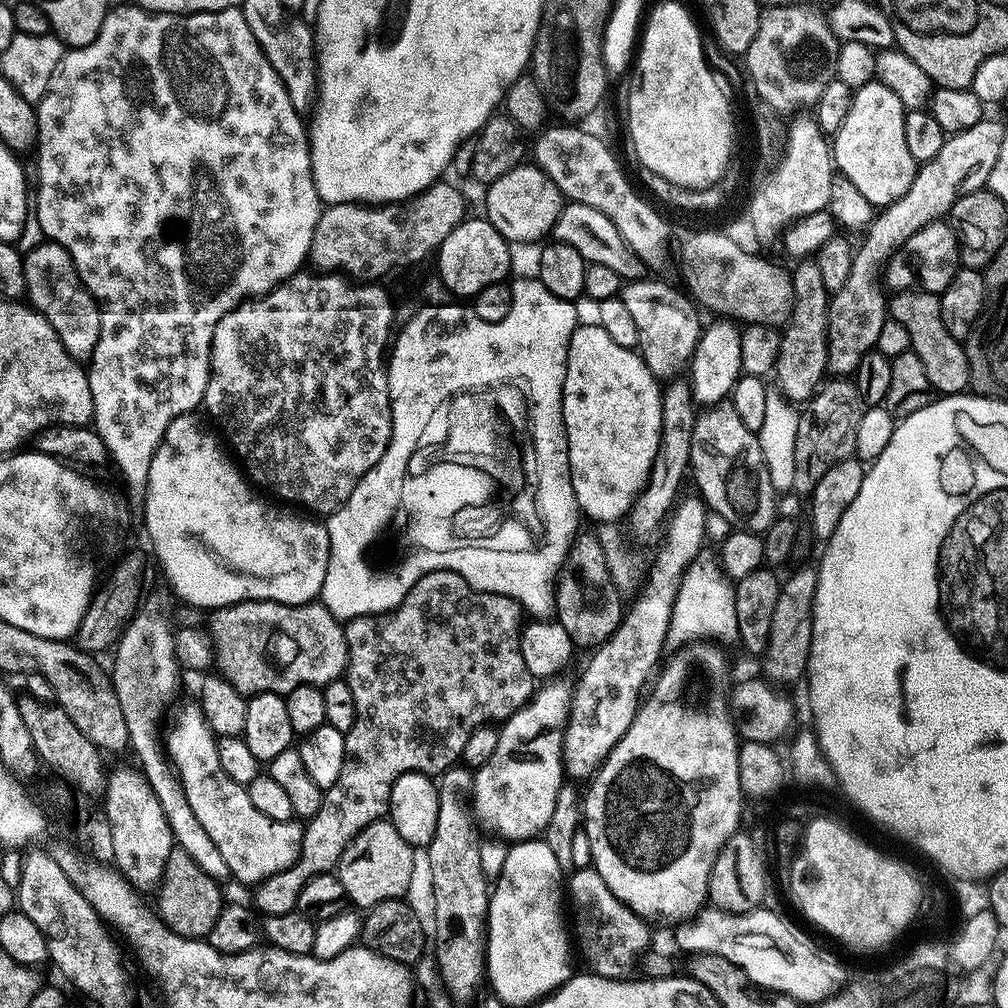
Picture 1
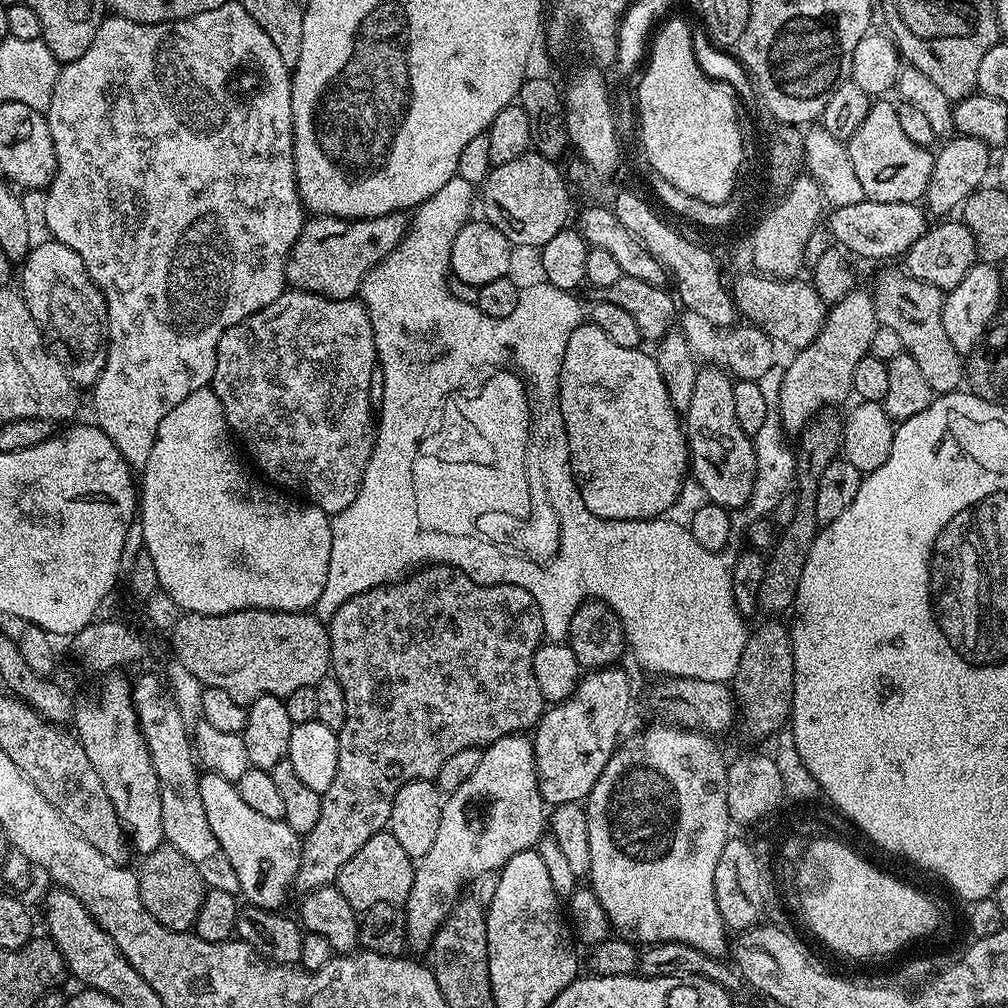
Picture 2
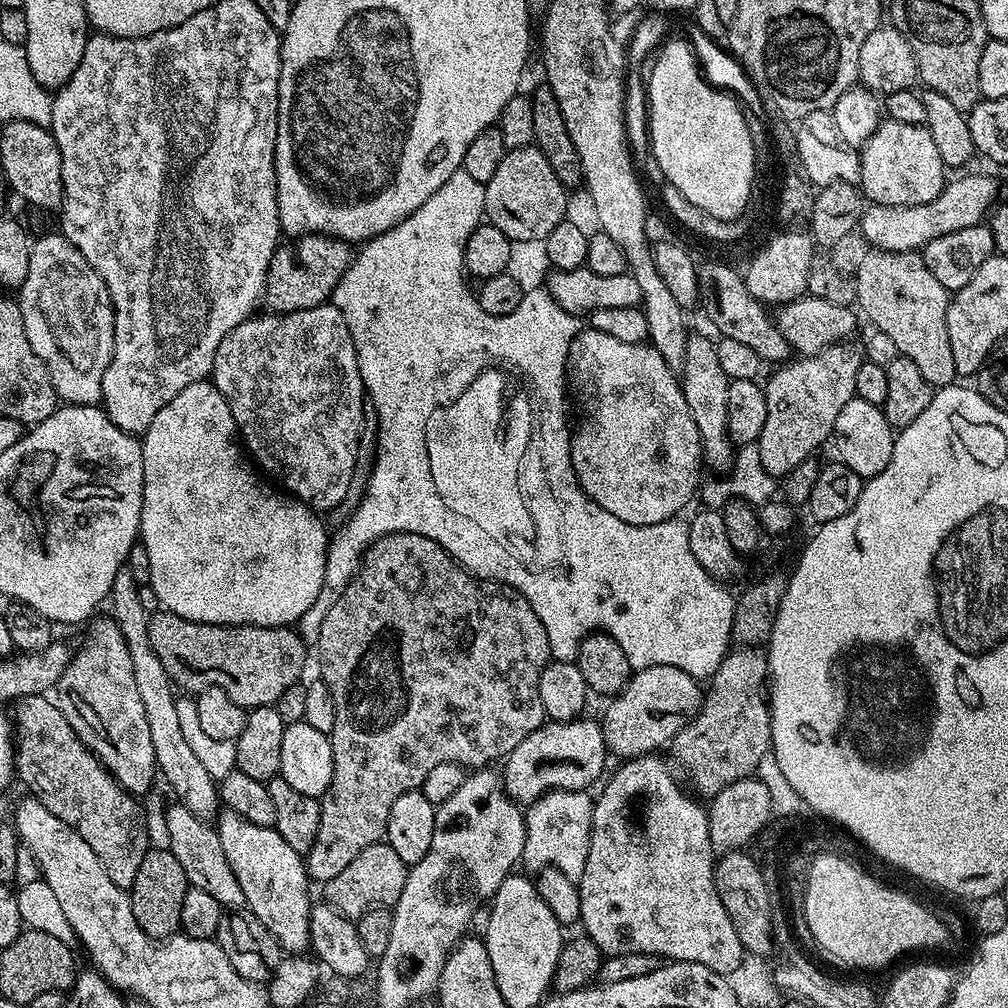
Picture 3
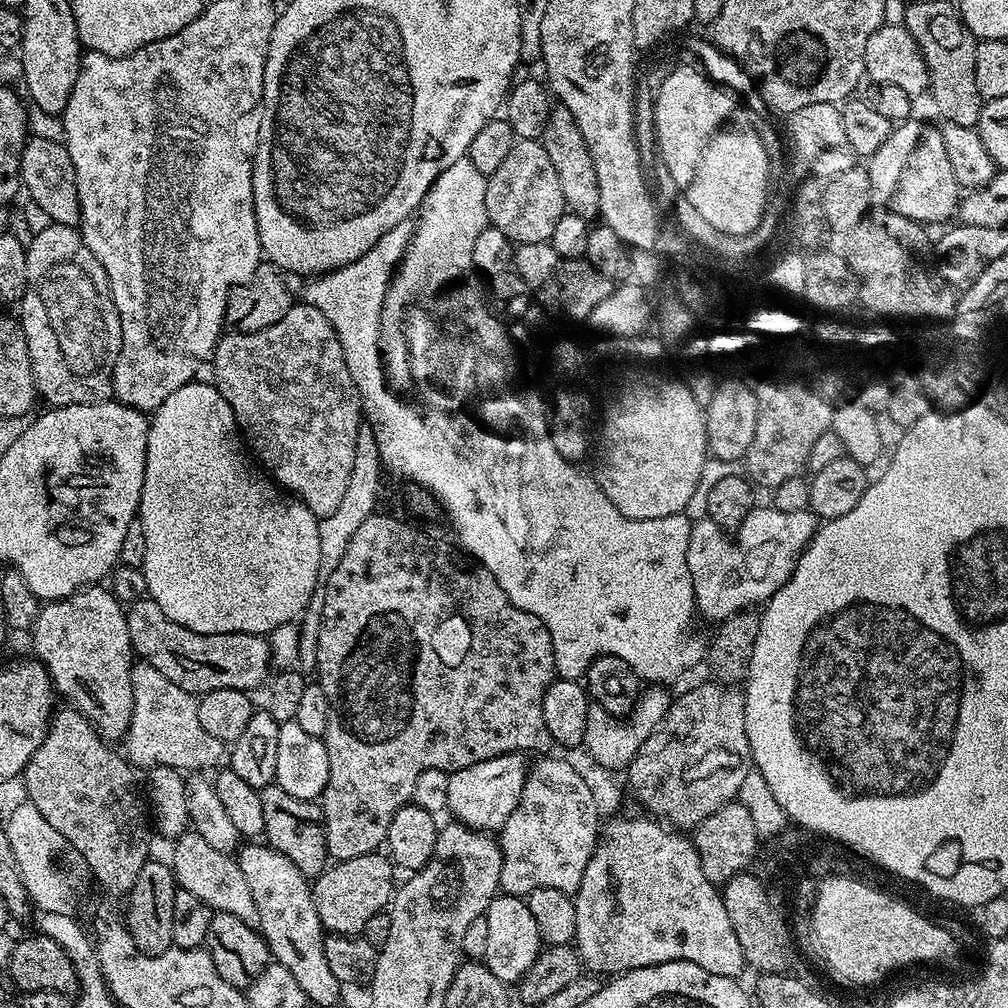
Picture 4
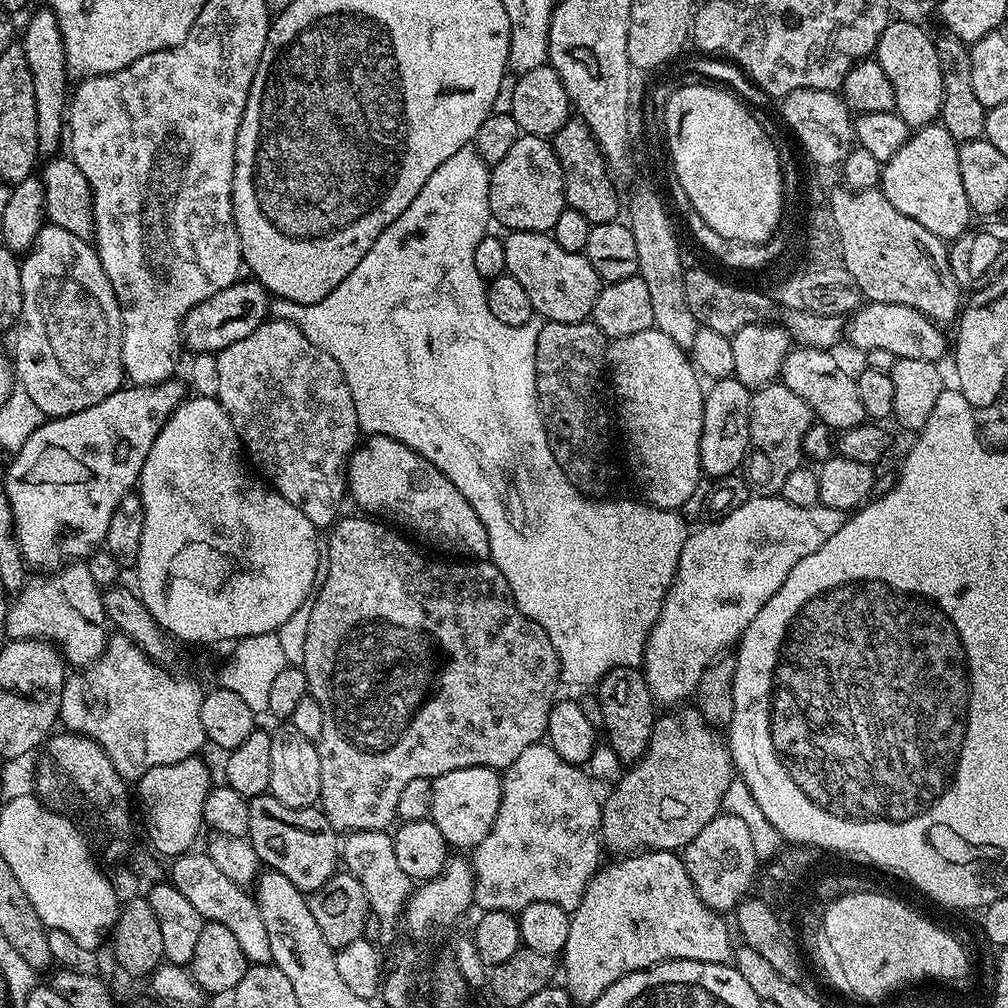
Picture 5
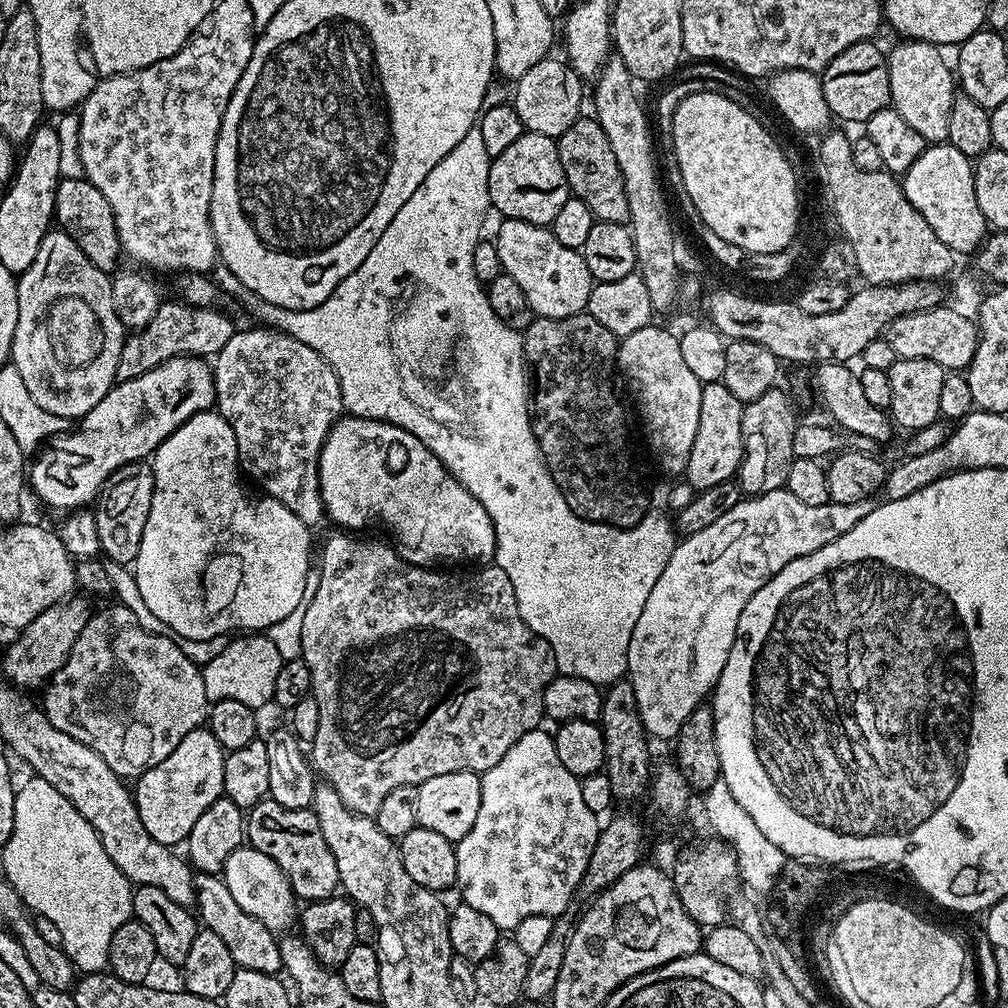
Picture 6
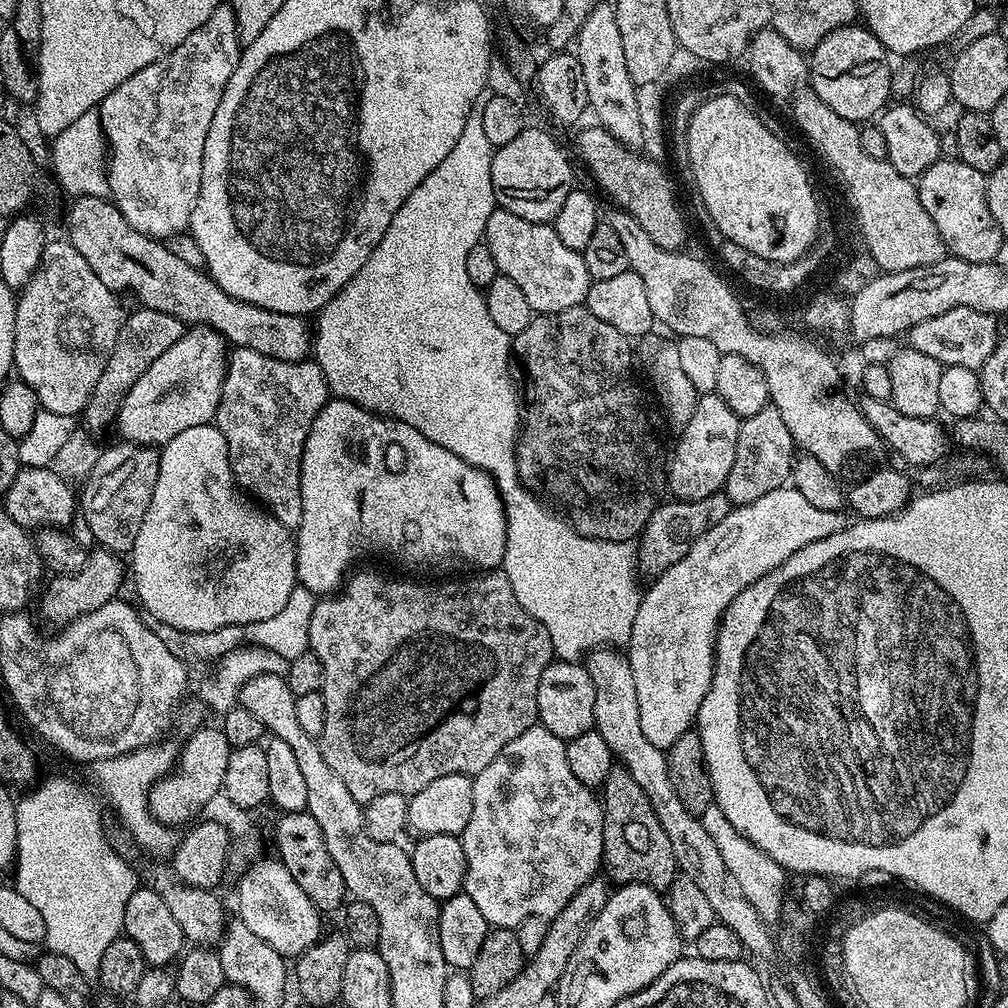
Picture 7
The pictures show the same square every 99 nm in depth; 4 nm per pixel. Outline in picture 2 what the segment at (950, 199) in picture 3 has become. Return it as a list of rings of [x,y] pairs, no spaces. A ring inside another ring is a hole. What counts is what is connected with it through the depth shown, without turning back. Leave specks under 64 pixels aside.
[[[866,198],[862,202],[854,202],[854,206],[832,208],[826,216],[826,228],[833,241],[861,261],[903,257],[929,227],[929,217],[919,203],[878,202]]]

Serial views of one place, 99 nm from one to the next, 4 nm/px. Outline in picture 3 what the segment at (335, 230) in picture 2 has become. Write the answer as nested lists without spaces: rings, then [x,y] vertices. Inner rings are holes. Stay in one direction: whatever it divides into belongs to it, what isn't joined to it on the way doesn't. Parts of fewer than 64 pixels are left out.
[[[309,234],[277,247],[270,258],[270,266],[264,283],[263,303],[268,303],[267,311],[272,314],[297,312],[327,304],[332,299],[332,291],[342,278],[350,263],[349,241],[339,240],[323,234]]]

